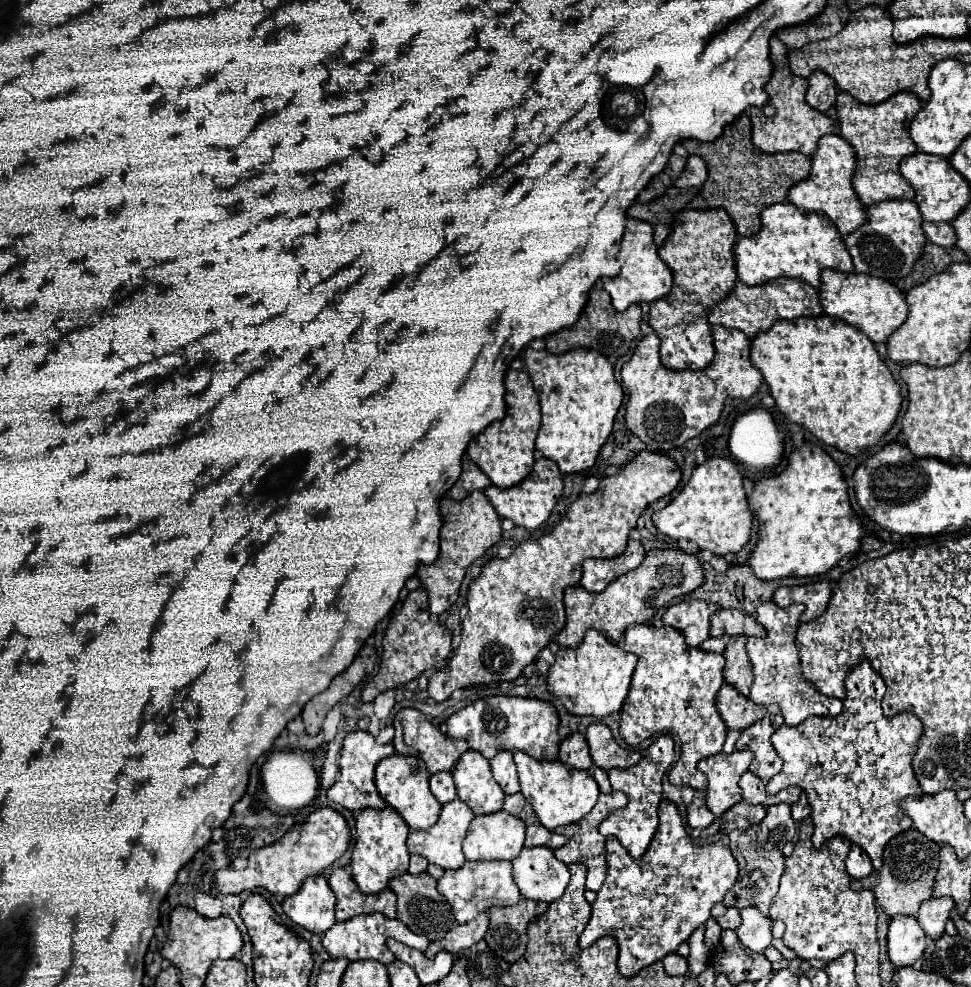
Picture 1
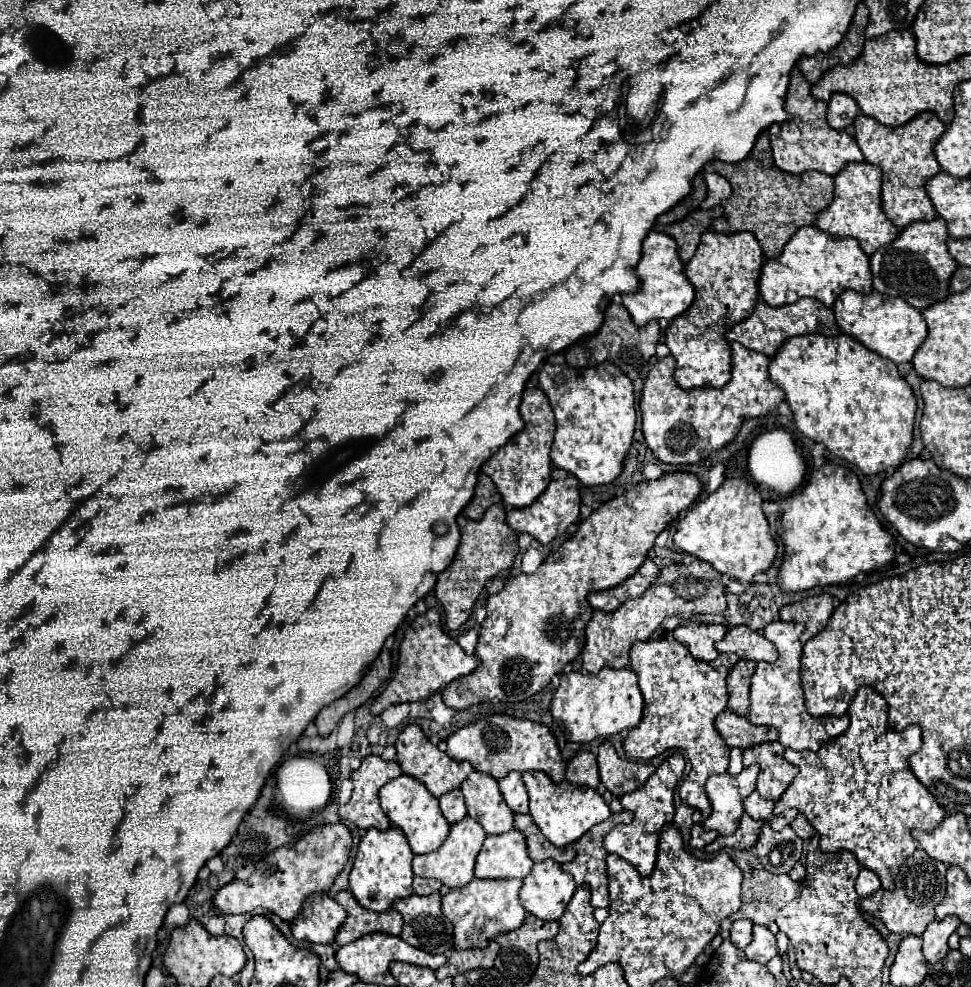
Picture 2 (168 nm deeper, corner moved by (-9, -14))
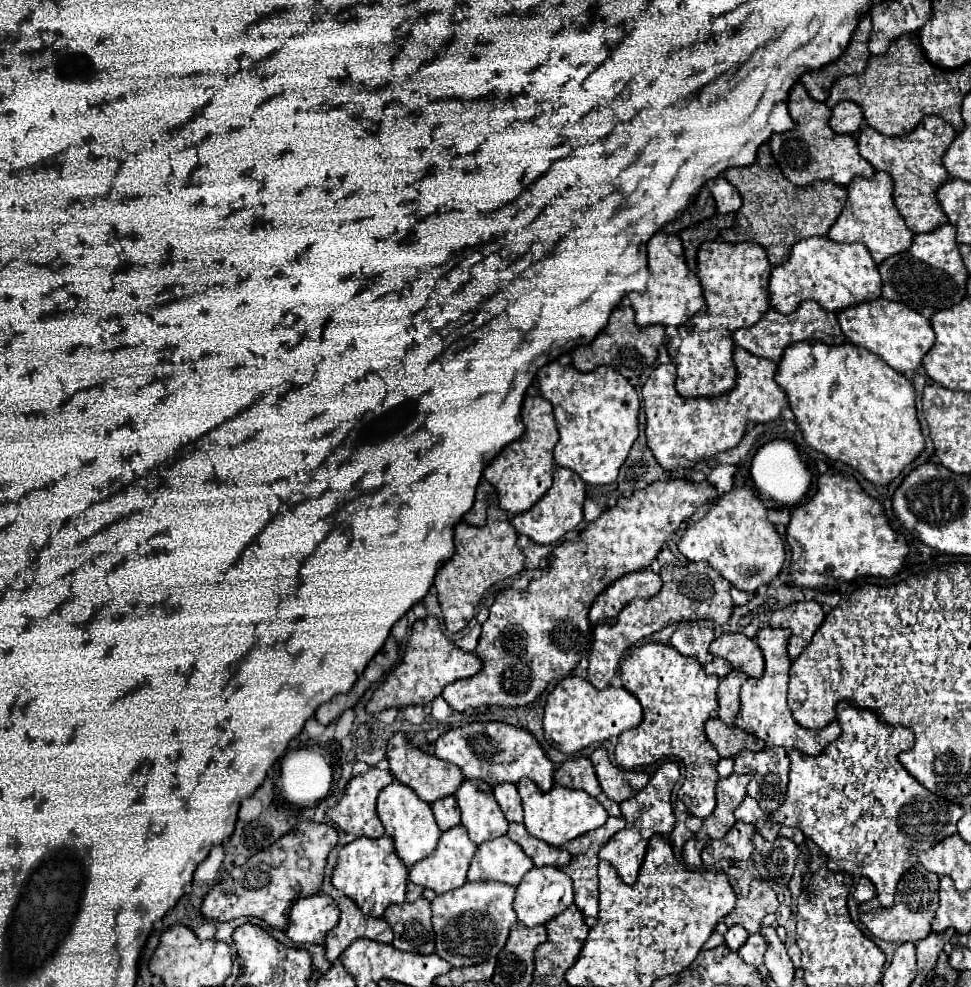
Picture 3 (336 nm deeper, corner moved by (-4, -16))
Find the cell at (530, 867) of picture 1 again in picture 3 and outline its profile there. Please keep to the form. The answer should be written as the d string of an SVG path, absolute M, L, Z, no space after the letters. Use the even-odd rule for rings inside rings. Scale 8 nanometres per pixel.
M540 866L526 872L522 882L516 888L516 900L514 910L518 914L518 920L526 926L538 926L546 924L550 918L558 916L566 906L572 904L572 880L566 876L566 872L554 868L554 866Z

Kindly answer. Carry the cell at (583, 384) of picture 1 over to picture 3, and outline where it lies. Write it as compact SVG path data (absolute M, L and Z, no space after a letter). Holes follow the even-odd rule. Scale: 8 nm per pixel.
M554 360L538 370L538 386L542 396L554 406L560 434L554 462L576 472L586 484L612 484L638 438L640 400L632 384L610 366L578 372L574 366L560 366Z

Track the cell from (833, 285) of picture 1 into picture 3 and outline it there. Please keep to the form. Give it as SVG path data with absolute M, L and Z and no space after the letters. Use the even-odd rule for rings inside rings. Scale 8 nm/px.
M876 298L870 302L860 302L854 306L848 306L840 312L836 312L836 318L842 326L844 336L860 346L870 350L872 354L880 356L888 366L892 366L898 372L916 370L924 358L924 354L934 344L934 330L930 326L930 320L914 312L912 308L906 308L904 304L890 302L886 298Z

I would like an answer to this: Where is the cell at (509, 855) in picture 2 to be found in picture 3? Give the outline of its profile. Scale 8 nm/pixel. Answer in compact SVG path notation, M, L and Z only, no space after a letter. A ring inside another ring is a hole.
M500 836L478 846L468 868L468 880L496 880L516 886L530 868L534 868L534 864L522 848L508 836Z

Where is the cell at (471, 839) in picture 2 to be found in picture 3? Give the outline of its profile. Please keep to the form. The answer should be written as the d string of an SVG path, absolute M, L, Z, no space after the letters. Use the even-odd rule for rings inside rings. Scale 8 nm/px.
M458 824L440 836L436 850L428 858L424 858L422 862L416 862L410 868L410 880L414 884L424 886L424 888L432 888L438 894L454 890L466 882L466 872L468 872L468 866L470 866L474 852L476 852L476 844L468 838L466 828L462 824Z

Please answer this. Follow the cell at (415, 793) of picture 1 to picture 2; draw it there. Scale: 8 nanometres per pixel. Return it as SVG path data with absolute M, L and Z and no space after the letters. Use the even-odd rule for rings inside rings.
M401 774L401 776L389 780L385 786L381 786L379 796L381 796L383 812L387 814L387 818L391 820L393 826L403 830L403 834L415 854L425 854L425 852L429 854L429 852L437 850L441 846L441 842L447 838L449 822L443 818L437 798L431 796L429 790L423 784L419 784L415 778Z

